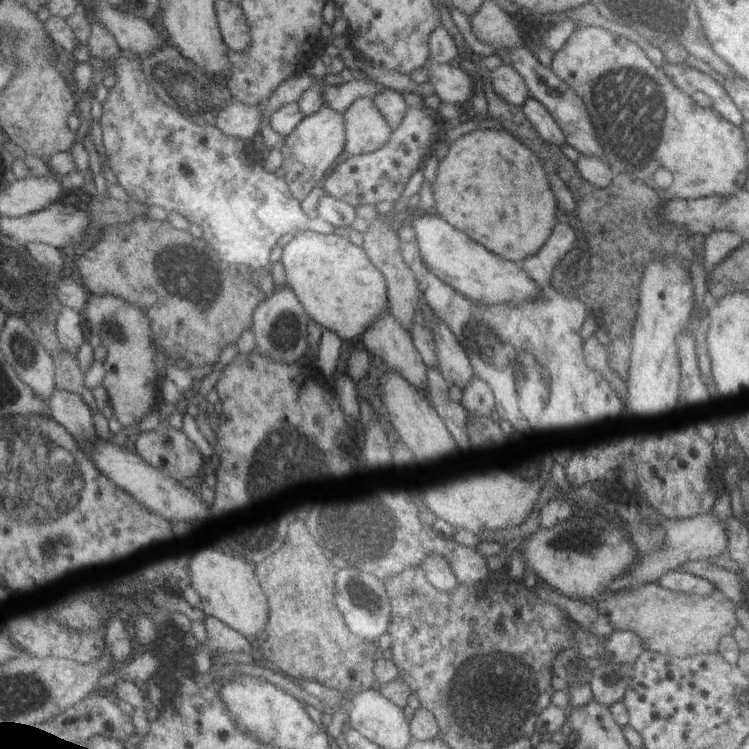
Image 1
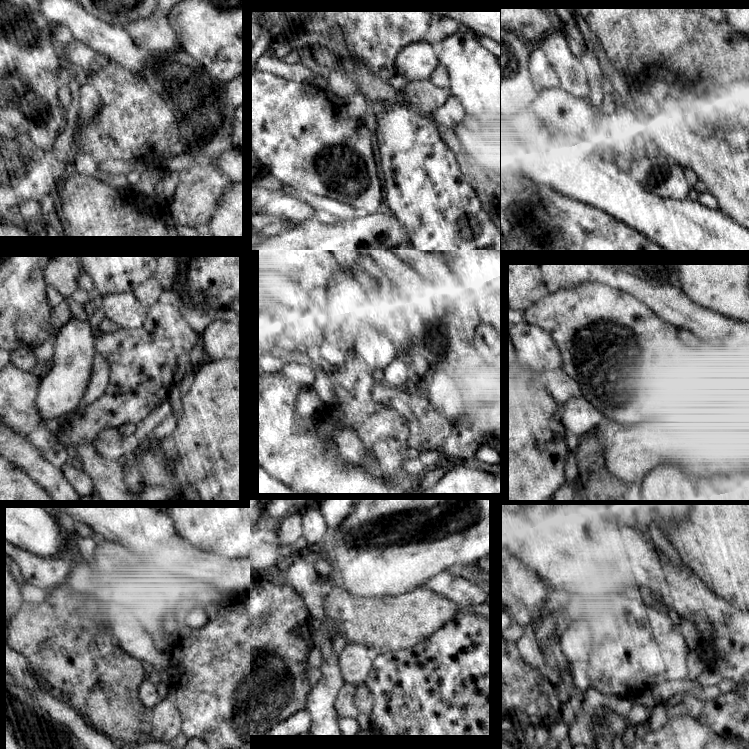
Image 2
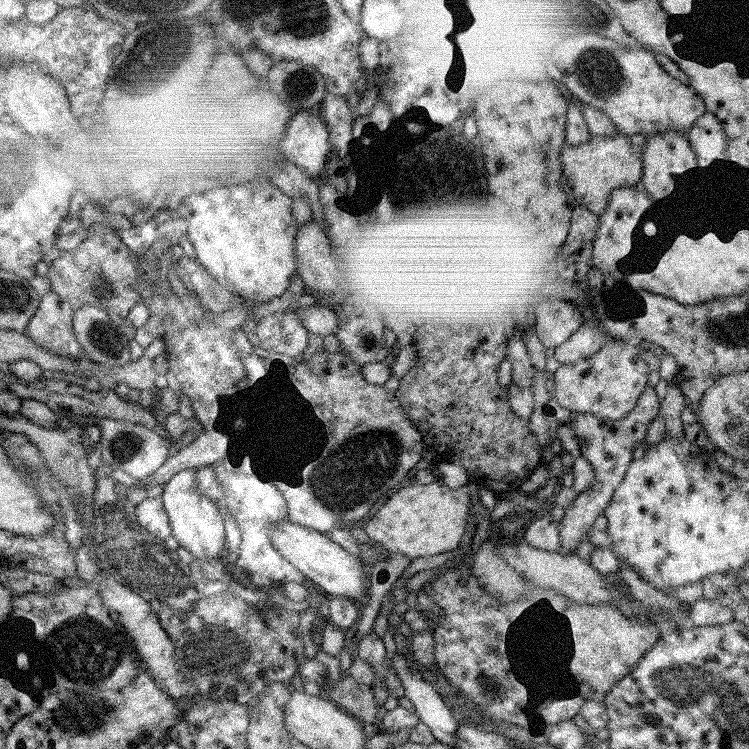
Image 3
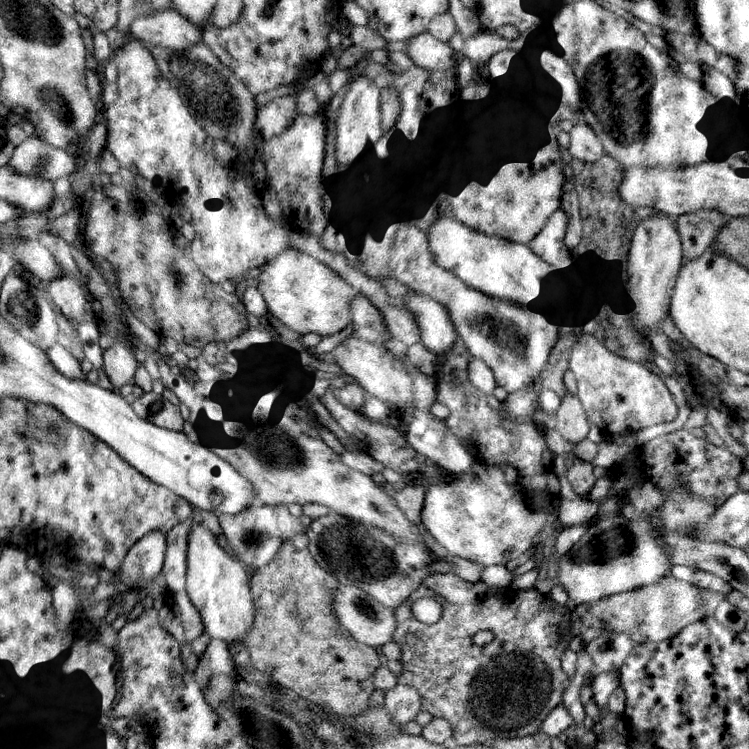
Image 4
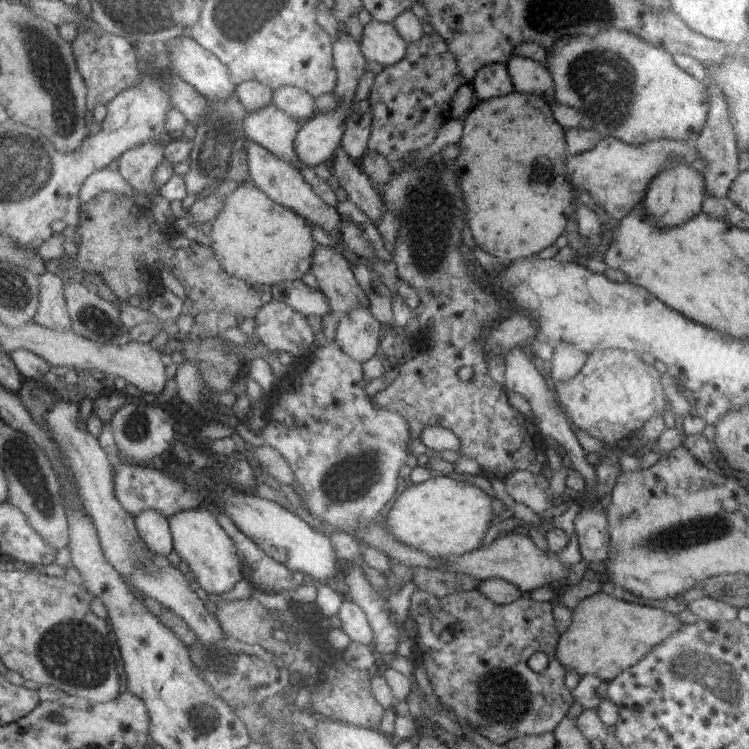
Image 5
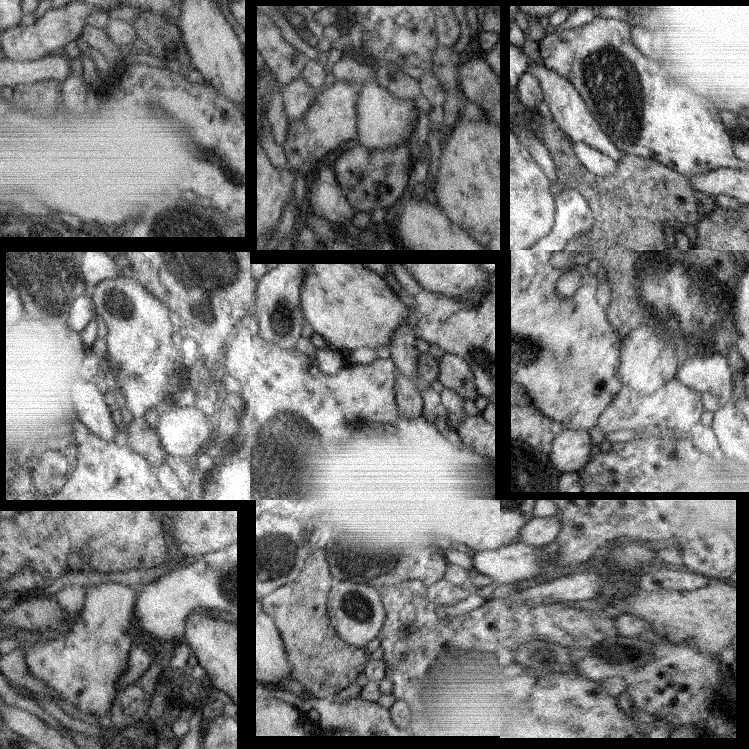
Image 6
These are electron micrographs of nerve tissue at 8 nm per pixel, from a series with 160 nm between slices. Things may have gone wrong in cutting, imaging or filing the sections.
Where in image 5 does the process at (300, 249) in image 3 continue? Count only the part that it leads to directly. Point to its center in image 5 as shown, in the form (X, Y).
(336, 280)

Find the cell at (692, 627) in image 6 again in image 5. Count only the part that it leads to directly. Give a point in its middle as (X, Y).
(607, 635)

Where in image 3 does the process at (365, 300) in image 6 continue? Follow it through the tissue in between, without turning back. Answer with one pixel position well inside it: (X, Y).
(247, 238)

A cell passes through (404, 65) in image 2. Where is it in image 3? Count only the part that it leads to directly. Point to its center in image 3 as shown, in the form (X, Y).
(151, 515)

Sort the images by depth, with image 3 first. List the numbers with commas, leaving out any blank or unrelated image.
3, 5, 2, 4, 1, 6

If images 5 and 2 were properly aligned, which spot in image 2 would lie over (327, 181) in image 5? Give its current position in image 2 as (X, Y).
(55, 441)

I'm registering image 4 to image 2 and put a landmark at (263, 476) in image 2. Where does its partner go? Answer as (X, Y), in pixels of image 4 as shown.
(232, 467)

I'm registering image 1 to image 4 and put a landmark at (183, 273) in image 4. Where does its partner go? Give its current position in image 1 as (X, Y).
(189, 268)

